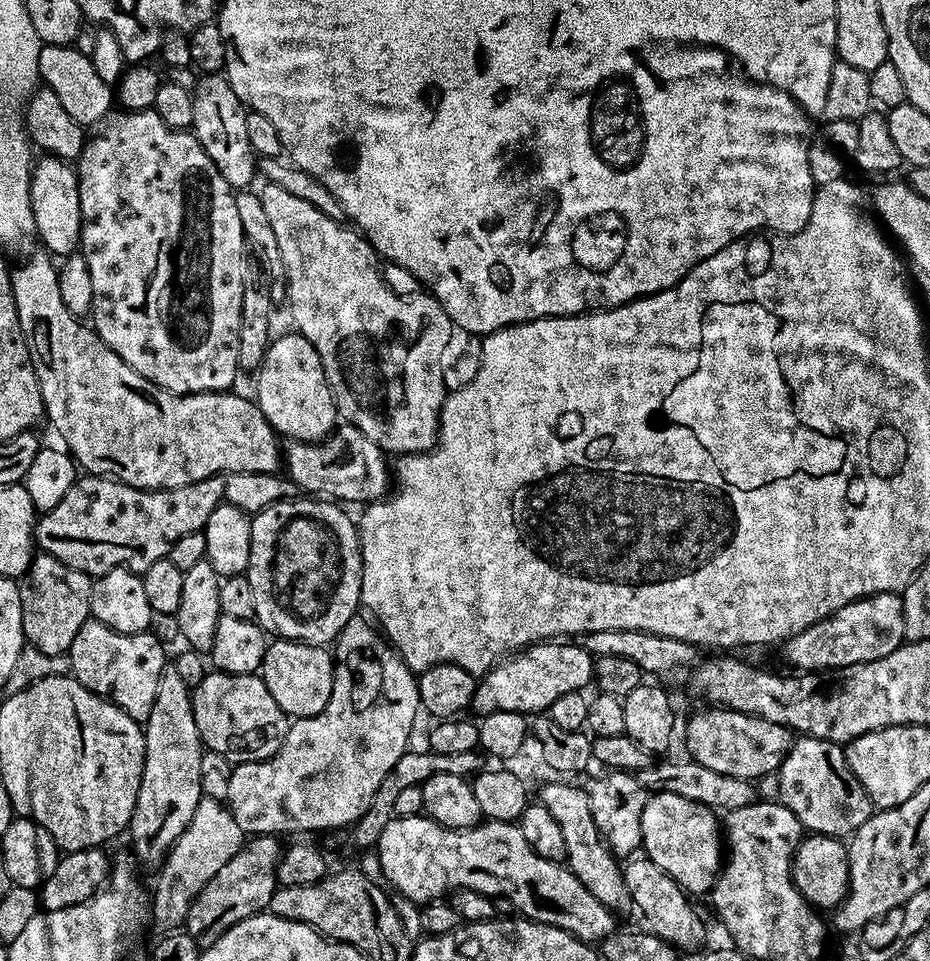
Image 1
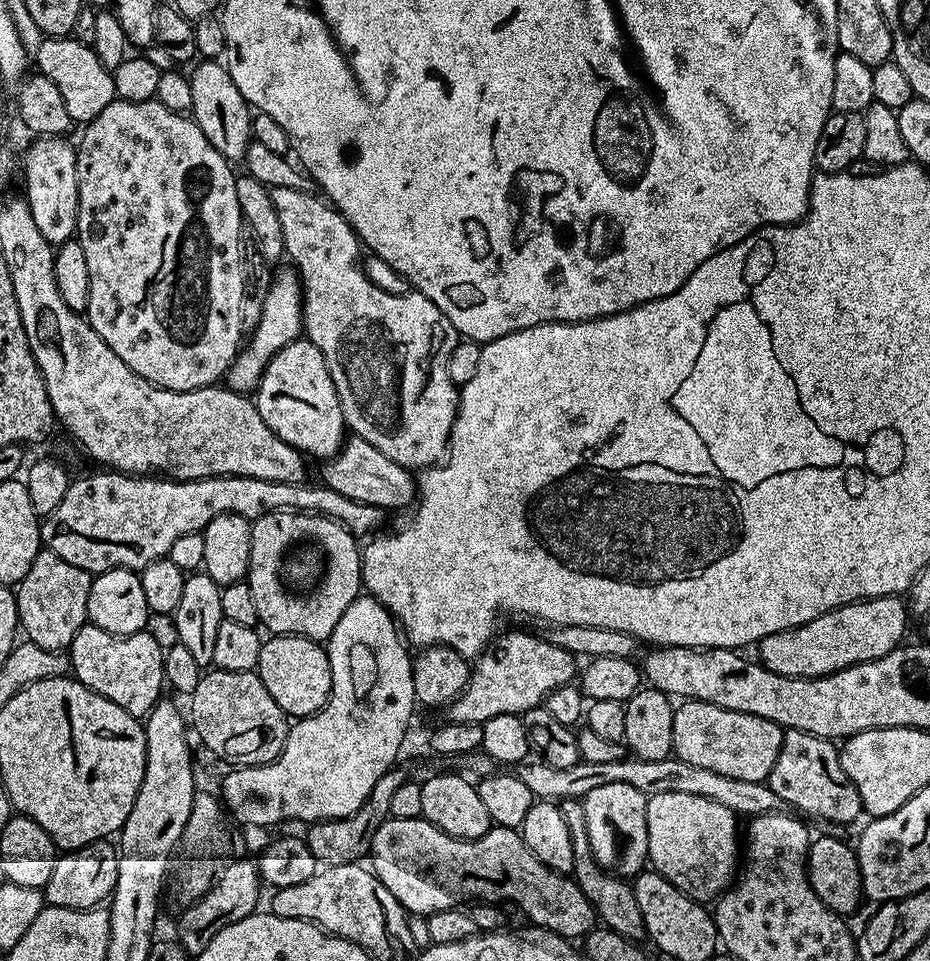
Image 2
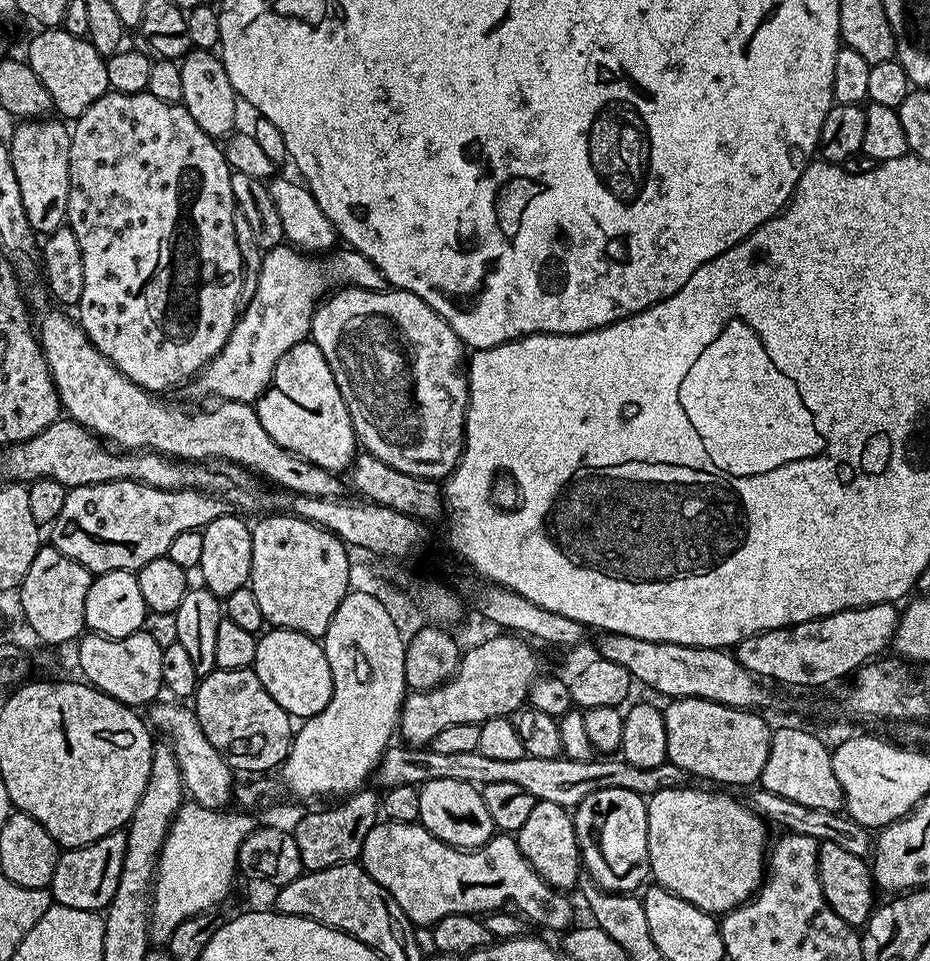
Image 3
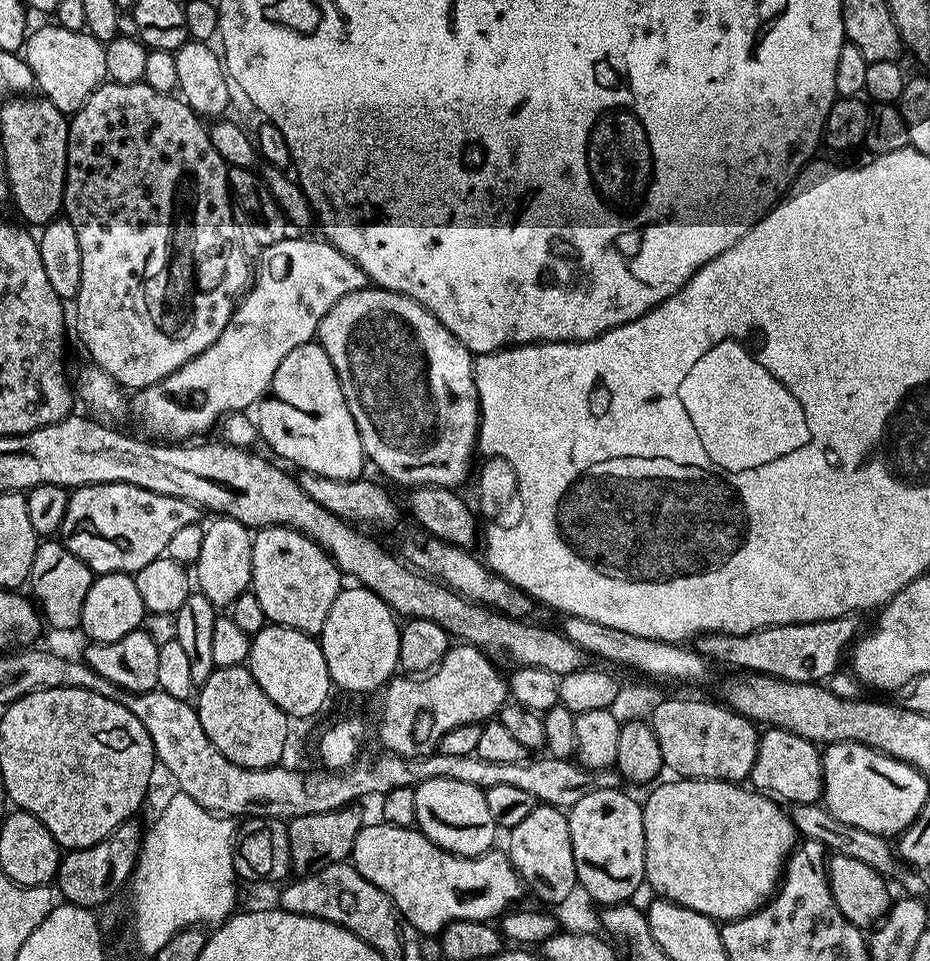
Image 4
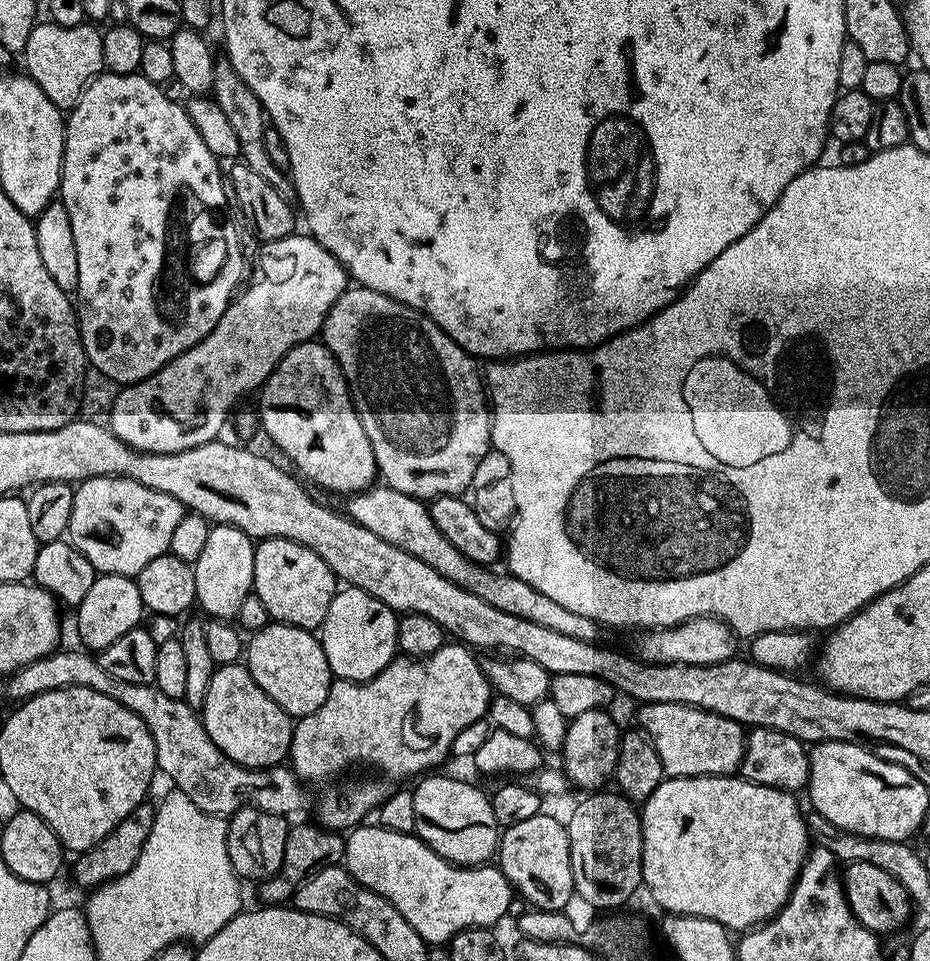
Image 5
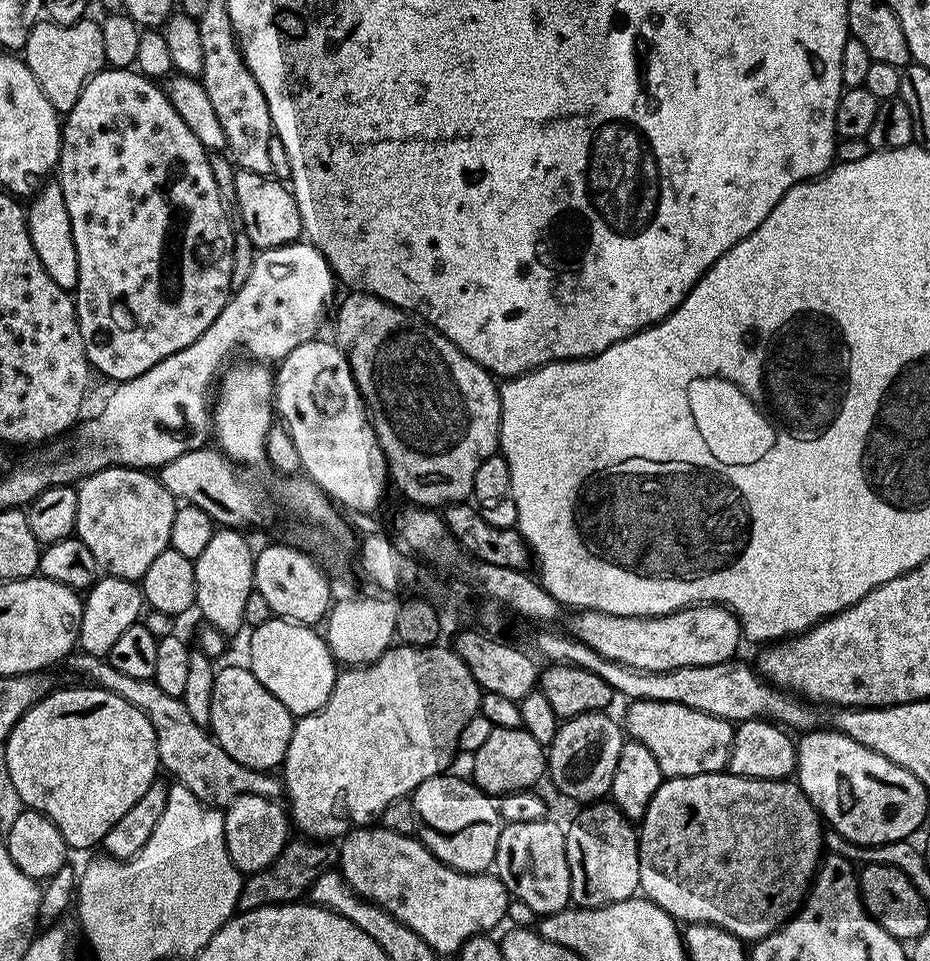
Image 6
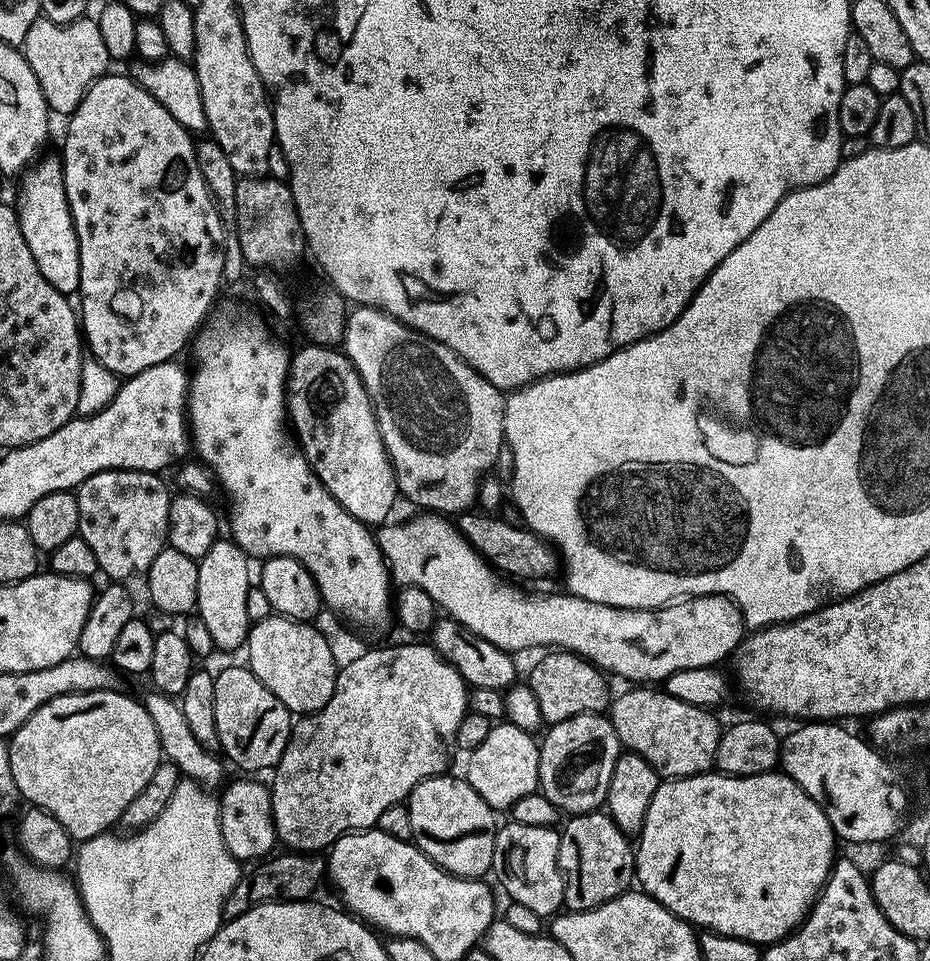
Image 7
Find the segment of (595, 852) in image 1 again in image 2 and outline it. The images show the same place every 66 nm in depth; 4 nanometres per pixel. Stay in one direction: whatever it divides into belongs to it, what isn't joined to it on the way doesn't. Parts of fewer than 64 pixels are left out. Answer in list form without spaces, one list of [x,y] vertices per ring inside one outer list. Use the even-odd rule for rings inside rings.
[[[566,800],[560,804],[562,818],[566,818],[566,826],[570,826],[570,838],[574,842],[574,866],[570,873],[571,879],[576,881],[582,894],[596,911],[599,923],[605,928],[622,934],[622,938],[637,942],[645,939],[642,910],[638,910],[638,898],[634,894],[632,884],[627,879],[614,876],[594,858],[590,850],[590,838],[586,834],[586,814],[580,800]]]

